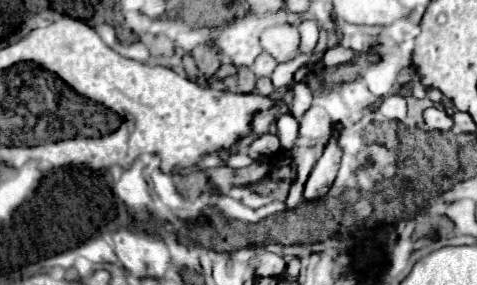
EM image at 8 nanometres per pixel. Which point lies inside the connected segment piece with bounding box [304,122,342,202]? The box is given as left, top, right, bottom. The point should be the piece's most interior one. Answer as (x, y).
(324, 172)

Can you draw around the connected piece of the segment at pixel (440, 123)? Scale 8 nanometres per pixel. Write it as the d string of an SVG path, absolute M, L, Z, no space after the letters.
M436 106L424 110L424 120L426 120L426 130L450 130L454 126L454 120L446 114L446 110Z

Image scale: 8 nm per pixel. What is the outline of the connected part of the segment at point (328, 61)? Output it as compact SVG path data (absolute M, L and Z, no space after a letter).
M332 48L324 54L320 66L322 68L328 68L328 66L334 66L334 64L342 64L342 62L352 62L354 60L354 52L348 50L348 48Z

